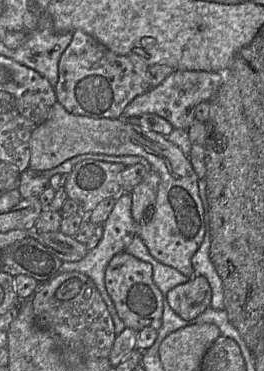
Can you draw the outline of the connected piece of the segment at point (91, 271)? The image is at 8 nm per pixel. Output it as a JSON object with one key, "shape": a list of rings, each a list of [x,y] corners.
{"shape":[[[121,192],[120,195],[116,198],[115,205],[110,215],[108,216],[106,221],[103,224],[101,224],[103,226],[103,234],[97,246],[91,251],[89,251],[87,255],[80,261],[63,262],[59,268],[58,273],[61,274],[76,271],[79,273],[83,273],[92,279],[110,312],[110,315],[114,323],[114,332],[116,336],[119,335],[125,329],[126,326],[123,323],[123,321],[119,318],[116,307],[106,289],[105,271],[112,258],[115,255],[126,251],[130,243],[132,242],[133,238],[138,235],[138,225],[134,222],[132,218],[131,206],[131,193]]]}

